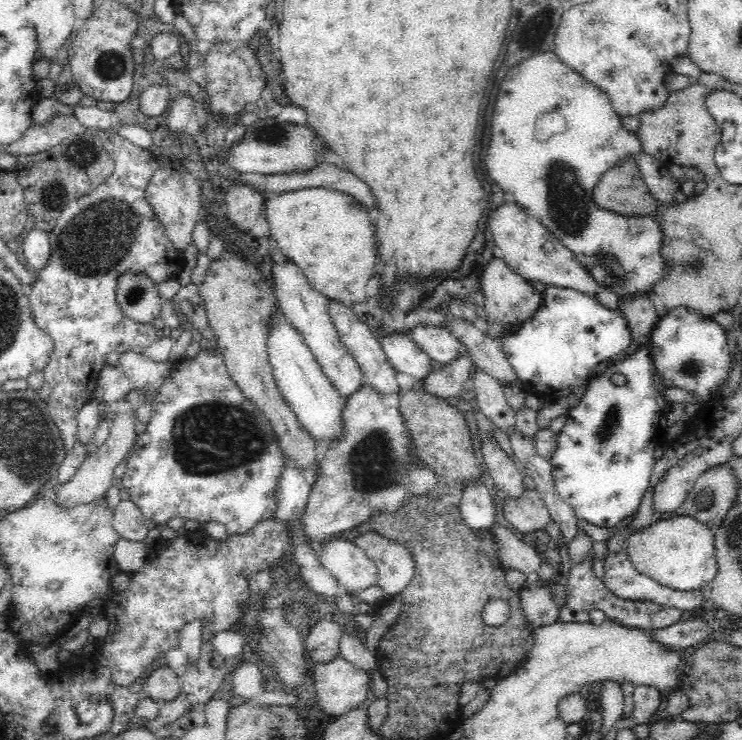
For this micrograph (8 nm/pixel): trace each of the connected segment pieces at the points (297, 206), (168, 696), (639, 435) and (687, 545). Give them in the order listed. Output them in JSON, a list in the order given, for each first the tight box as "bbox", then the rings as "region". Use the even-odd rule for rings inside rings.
[{"bbox":[263,187,376,307],"region":[[[318,187],[267,195],[263,209],[272,234],[270,237],[278,242],[278,250],[290,262],[302,268],[314,290],[321,292],[327,299],[336,300],[347,307],[365,301],[364,290],[372,278],[376,254],[374,254],[374,224],[370,222],[364,204],[360,204],[348,194]]]},{"bbox":[143,665,181,702],"region":[[[168,665],[153,670],[143,684],[143,691],[150,699],[160,702],[174,700],[181,692],[179,677]]]},{"bbox":[549,346,672,528],"region":[[[648,346],[626,356],[619,364],[606,364],[606,372],[589,377],[584,396],[578,406],[574,406],[565,416],[564,428],[557,435],[557,448],[549,461],[553,469],[553,480],[559,495],[575,512],[579,520],[602,528],[610,528],[622,522],[638,510],[642,494],[648,488],[650,474],[654,470],[654,450],[658,447],[668,429],[667,413],[672,403],[664,399],[666,385],[654,371],[654,361]],[[621,372],[626,377],[623,387],[612,382],[614,373]]]},{"bbox":[626,516,717,590],"region":[[[677,516],[653,522],[626,540],[626,550],[634,568],[653,578],[662,586],[681,590],[700,589],[717,573],[714,535],[710,529],[691,516]]]}]

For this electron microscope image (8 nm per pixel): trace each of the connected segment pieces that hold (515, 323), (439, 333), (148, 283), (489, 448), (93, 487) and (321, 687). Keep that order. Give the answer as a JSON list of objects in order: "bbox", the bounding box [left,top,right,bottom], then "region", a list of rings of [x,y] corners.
[{"bbox":[480,254,542,341],"region":[[[496,254],[488,266],[484,266],[480,276],[480,292],[484,295],[484,308],[487,316],[487,335],[496,341],[508,332],[516,332],[542,304],[542,293],[533,287],[533,283],[518,276],[517,272]]]},{"bbox":[410,324,463,365],"region":[[[414,324],[410,335],[419,349],[442,365],[450,364],[463,353],[460,341],[446,327]]]},{"bbox":[115,271,163,323],"region":[[[136,271],[123,272],[117,276],[115,293],[124,315],[140,323],[159,323],[163,299],[158,294],[157,282],[150,276]]]},{"bbox":[481,430,525,498],"region":[[[492,430],[490,437],[484,440],[481,451],[484,470],[492,478],[495,491],[507,498],[522,496],[525,489],[521,466],[515,464],[492,438]]]},{"bbox":[56,410,138,507],"region":[[[132,410],[129,412],[115,411],[114,419],[110,424],[110,436],[105,444],[92,450],[92,454],[88,455],[88,459],[84,460],[84,464],[77,469],[75,476],[68,482],[57,485],[56,503],[62,507],[73,507],[79,504],[88,504],[93,500],[105,496],[106,491],[112,486],[112,479],[114,477],[115,468],[127,459],[130,451],[134,448],[137,440],[137,433],[135,432],[135,424],[138,421],[136,414]]]},{"bbox":[312,656,372,717],"region":[[[342,656],[316,663],[312,680],[320,708],[339,717],[365,705],[367,694],[371,693],[372,673],[356,668]]]}]

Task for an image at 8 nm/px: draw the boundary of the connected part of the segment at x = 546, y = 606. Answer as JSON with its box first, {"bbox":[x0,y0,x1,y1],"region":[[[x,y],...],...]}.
{"bbox":[519,577,559,629],"region":[[[534,577],[529,578],[523,584],[519,592],[519,601],[526,620],[531,623],[534,629],[557,621],[559,608],[554,603],[551,592],[552,586],[556,586],[558,583],[554,578],[546,581]]]}

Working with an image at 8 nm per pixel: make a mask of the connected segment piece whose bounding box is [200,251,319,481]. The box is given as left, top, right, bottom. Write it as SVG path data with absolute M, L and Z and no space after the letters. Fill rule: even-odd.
M225 251L219 259L212 260L200 284L200 294L208 323L214 331L217 348L223 354L227 372L246 399L256 406L269 420L273 436L278 443L285 460L296 460L296 469L309 476L310 481L319 472L319 461L314 442L306 429L298 423L290 406L282 399L273 368L267 353L269 322L273 312L278 310L276 298L272 295L272 286L266 284L254 264Z

